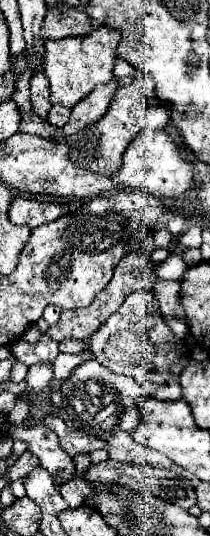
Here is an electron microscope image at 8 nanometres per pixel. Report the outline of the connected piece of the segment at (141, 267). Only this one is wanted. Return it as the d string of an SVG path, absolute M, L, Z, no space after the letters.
M128 252L124 256L124 260L120 260L120 264L114 270L112 280L108 282L108 286L96 296L96 300L88 306L88 308L74 308L74 310L62 310L62 316L58 320L58 324L48 328L48 336L56 342L66 340L66 338L78 338L78 340L86 340L100 324L104 324L104 320L108 320L110 314L114 314L122 302L126 300L128 294L136 292L136 290L150 290L154 284L154 262L146 260L144 252Z

